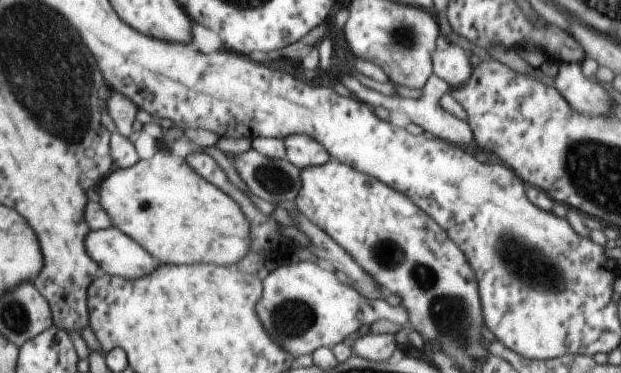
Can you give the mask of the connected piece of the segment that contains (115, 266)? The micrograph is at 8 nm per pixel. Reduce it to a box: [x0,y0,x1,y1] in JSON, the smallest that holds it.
[84,226,159,280]

